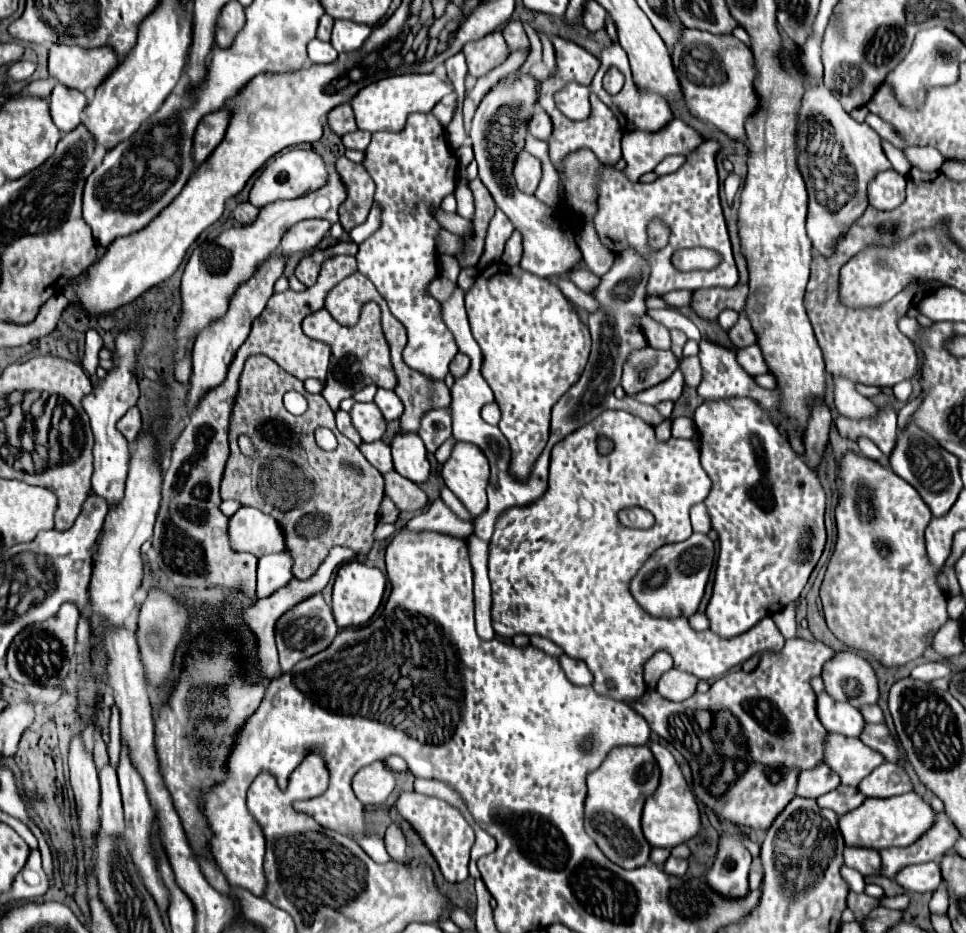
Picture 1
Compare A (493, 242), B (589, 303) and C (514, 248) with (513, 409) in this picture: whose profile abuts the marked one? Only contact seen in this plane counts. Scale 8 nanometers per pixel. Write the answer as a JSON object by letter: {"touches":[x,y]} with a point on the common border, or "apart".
{"A":{"touches":[489,264]},"B":{"touches":[563,293]},"C":{"touches":[509,265]}}

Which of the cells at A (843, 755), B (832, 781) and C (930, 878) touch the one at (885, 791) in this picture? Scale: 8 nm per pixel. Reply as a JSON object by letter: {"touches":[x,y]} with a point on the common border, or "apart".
{"A":{"touches":[870,773]},"B":"apart","C":"apart"}

